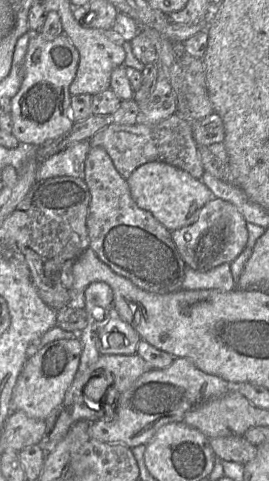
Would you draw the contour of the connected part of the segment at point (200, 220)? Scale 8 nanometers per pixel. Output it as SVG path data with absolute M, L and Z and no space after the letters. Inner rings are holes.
M214 197L203 206L193 224L172 231L171 237L186 266L196 271L206 272L221 264L232 263L242 253L248 240L247 222L233 204Z

